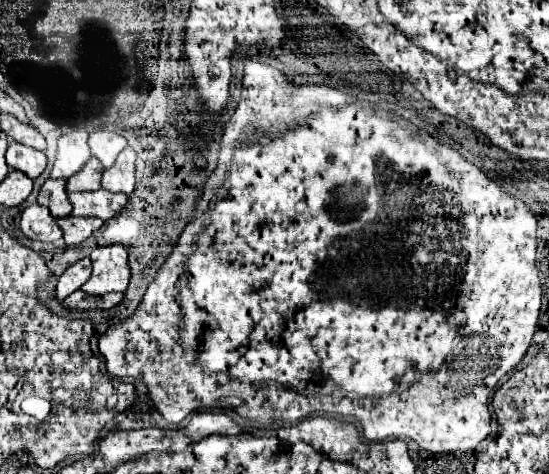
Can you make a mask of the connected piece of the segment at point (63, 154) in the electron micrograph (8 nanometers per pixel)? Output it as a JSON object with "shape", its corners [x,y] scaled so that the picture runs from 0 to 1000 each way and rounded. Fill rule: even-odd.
{"shape":[[[135,274],[135,278],[109,287],[106,329],[91,363],[91,376],[117,376],[117,380],[128,376],[157,346],[160,333],[164,333],[164,312],[160,312],[157,274]]]}

